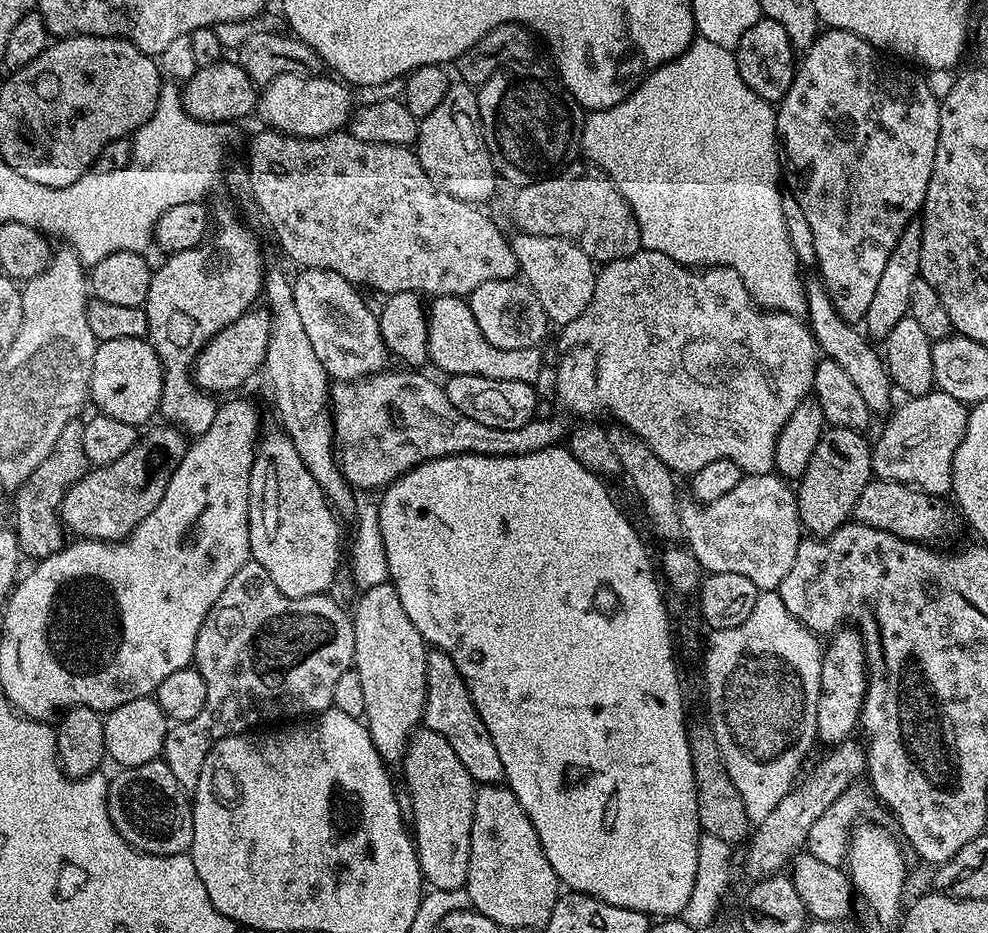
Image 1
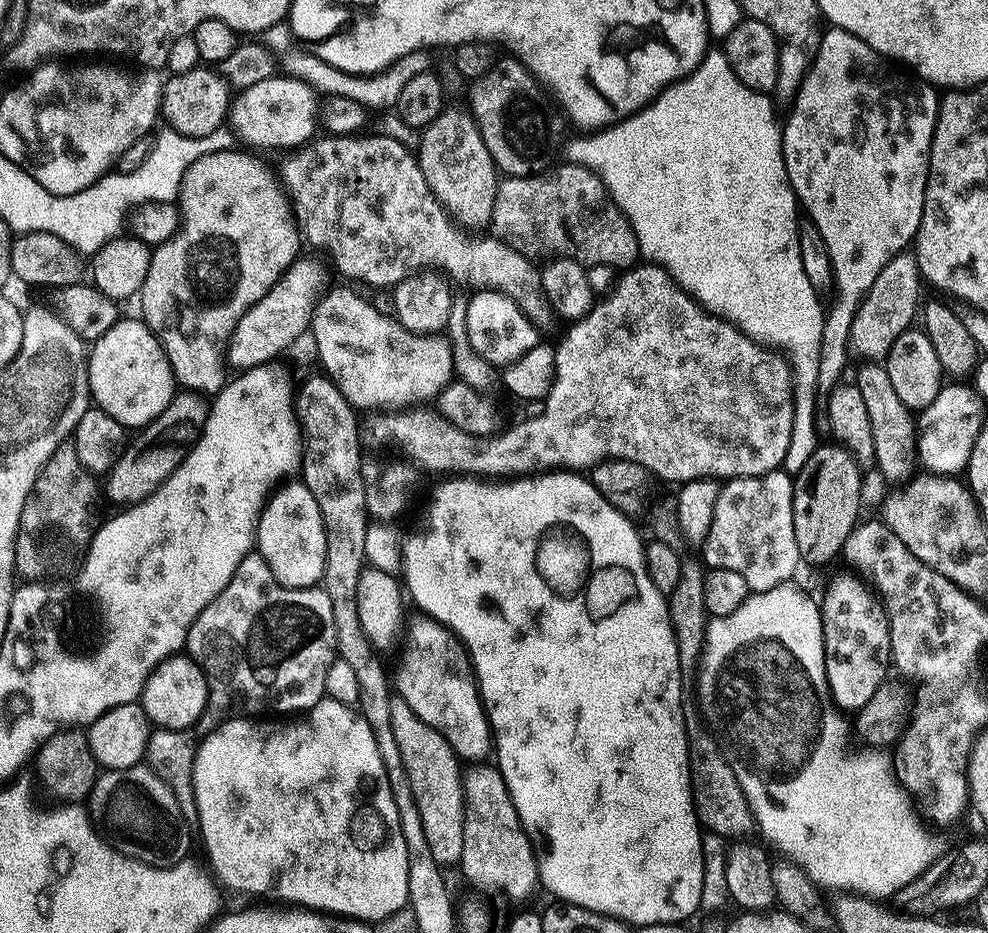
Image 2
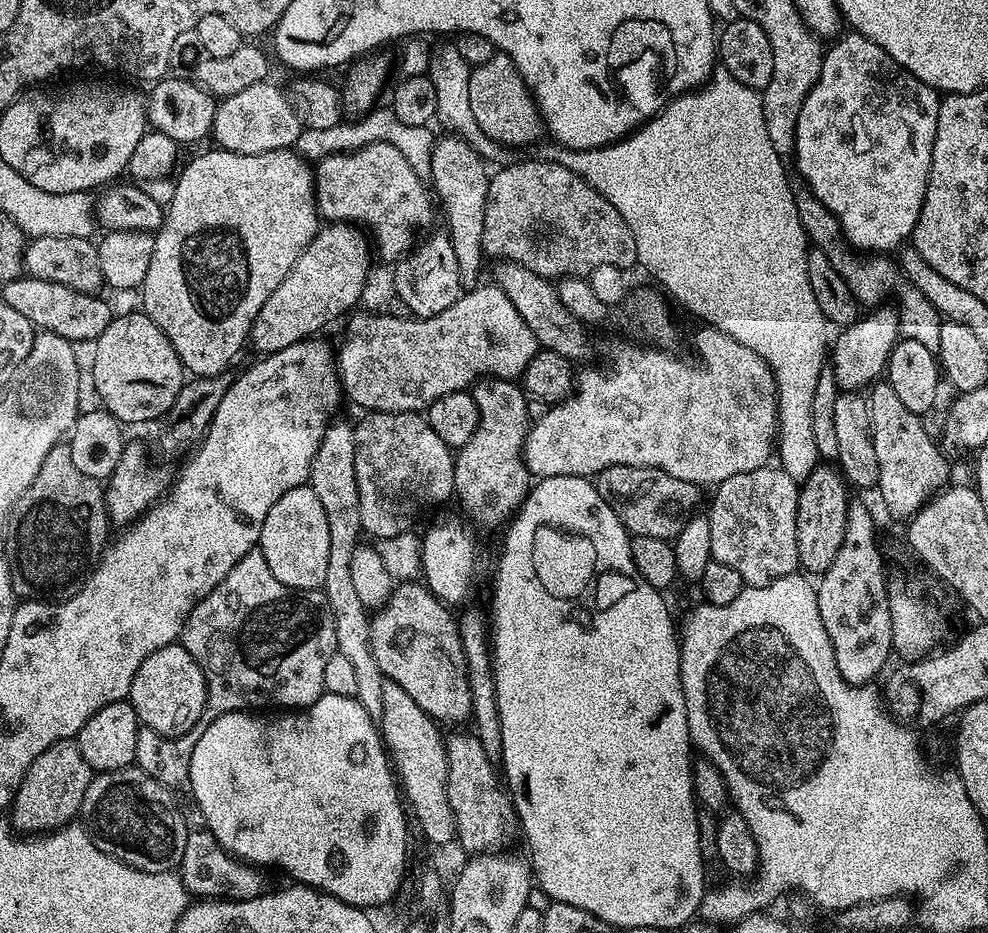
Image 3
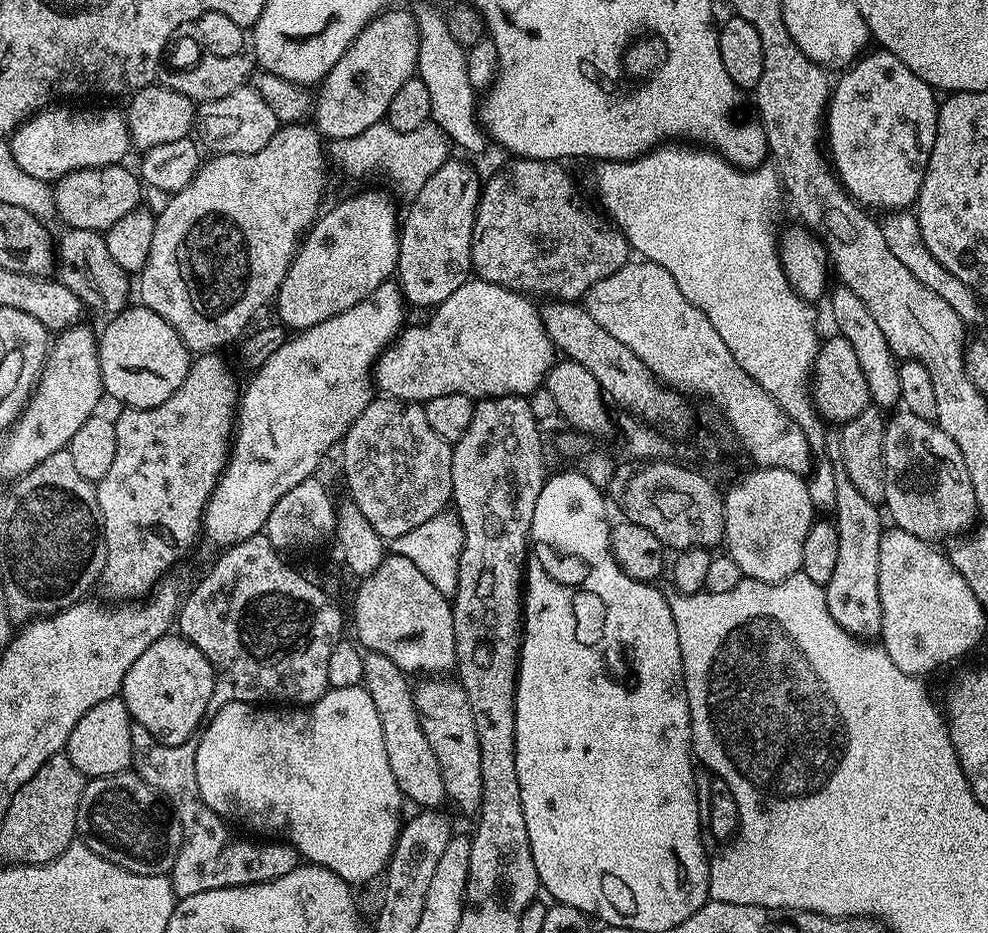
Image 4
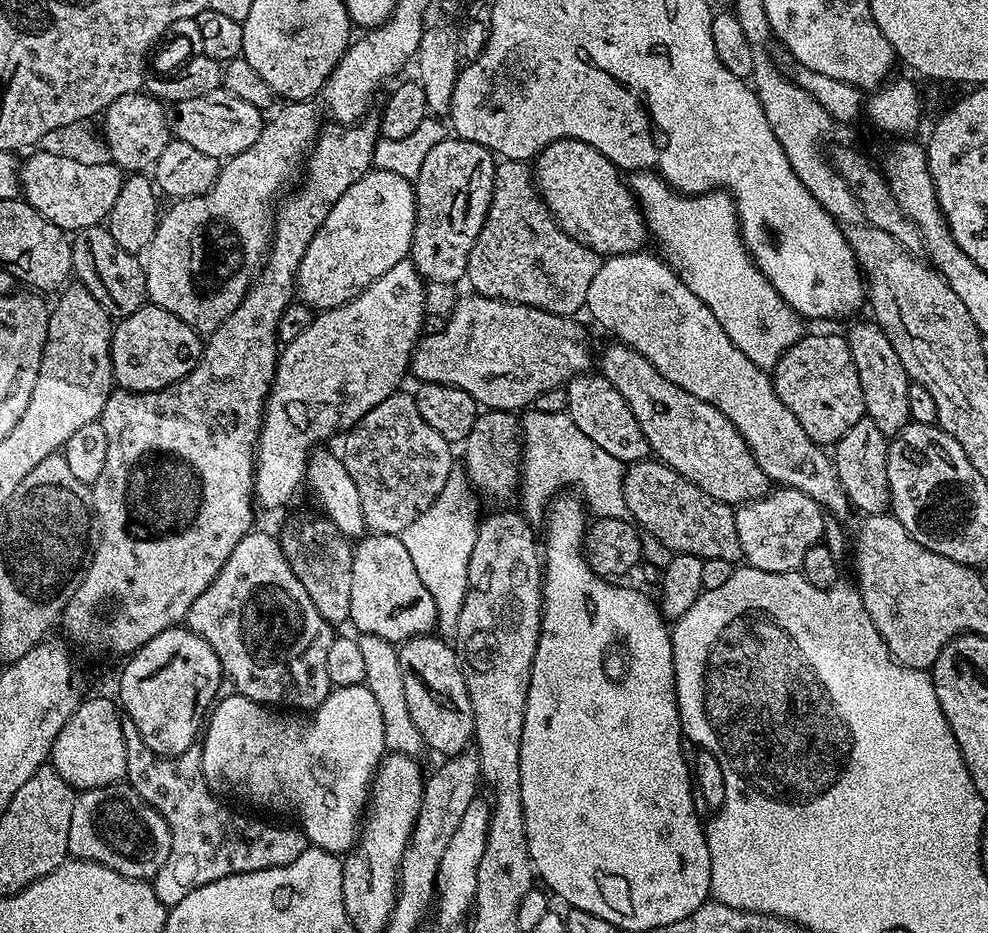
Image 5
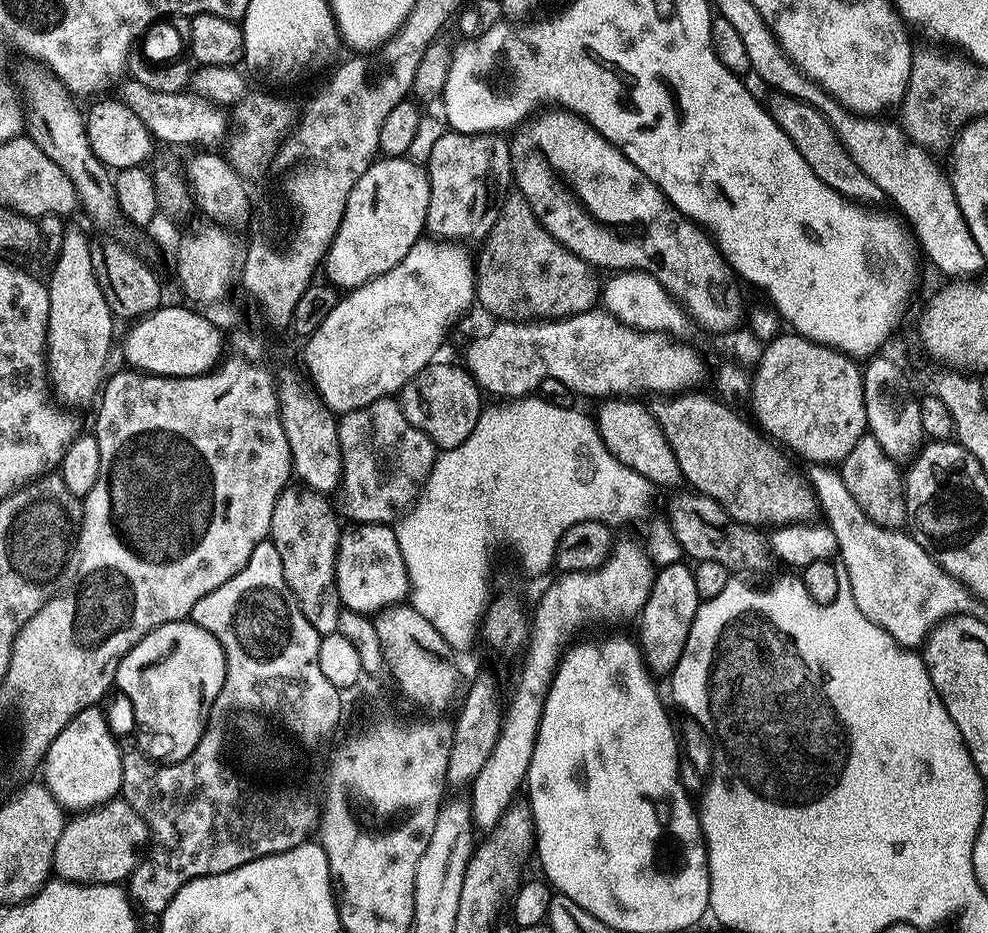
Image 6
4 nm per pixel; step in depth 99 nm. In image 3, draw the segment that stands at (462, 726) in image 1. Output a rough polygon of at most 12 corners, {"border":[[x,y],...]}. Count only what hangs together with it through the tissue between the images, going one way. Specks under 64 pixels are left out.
{"border":[[423,582],[369,619],[385,680],[441,725],[472,715],[453,609]]}

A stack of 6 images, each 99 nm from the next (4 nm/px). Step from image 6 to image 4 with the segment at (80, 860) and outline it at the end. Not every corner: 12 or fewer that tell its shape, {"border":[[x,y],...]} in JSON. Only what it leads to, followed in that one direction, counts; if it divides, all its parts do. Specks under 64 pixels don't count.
{"border":[[131,770],[85,783],[76,834],[134,874],[171,873],[172,805]]}

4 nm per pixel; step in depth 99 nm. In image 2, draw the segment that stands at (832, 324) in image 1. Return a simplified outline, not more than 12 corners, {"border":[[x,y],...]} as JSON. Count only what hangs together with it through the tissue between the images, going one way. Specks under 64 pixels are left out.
{"border":[[883,363],[854,383],[874,430],[875,467],[892,482],[913,475],[917,427]]}

